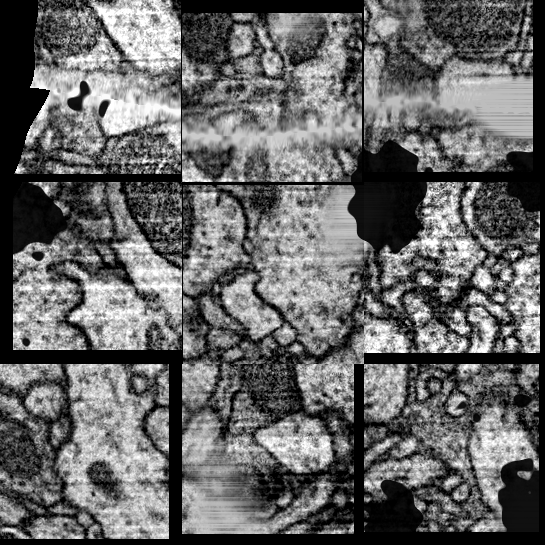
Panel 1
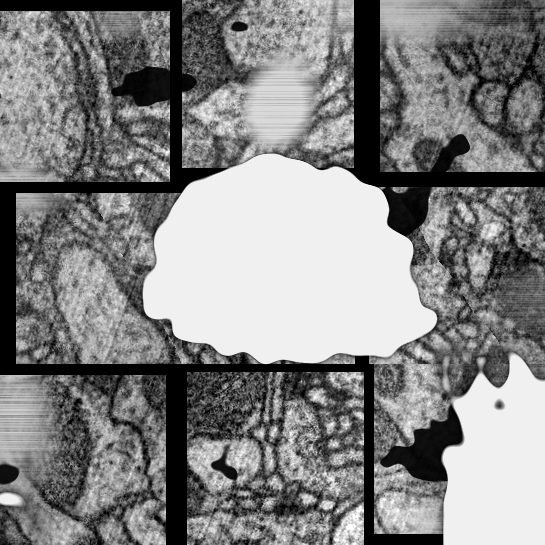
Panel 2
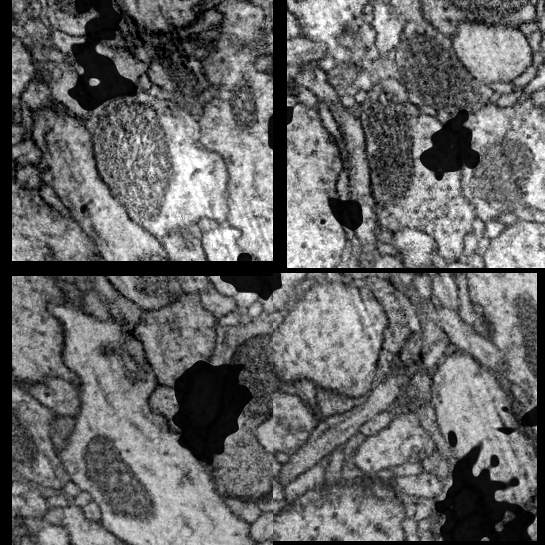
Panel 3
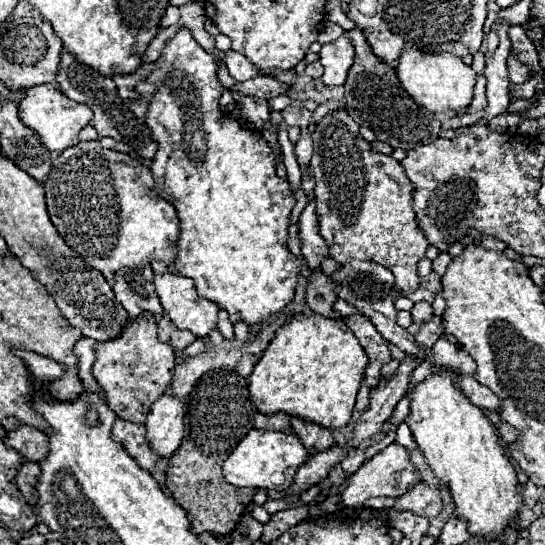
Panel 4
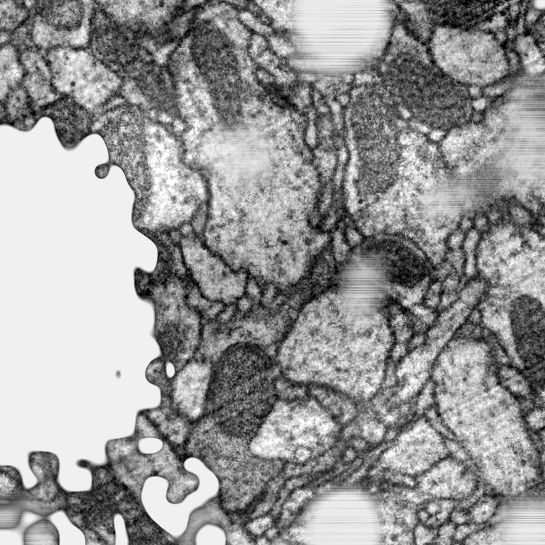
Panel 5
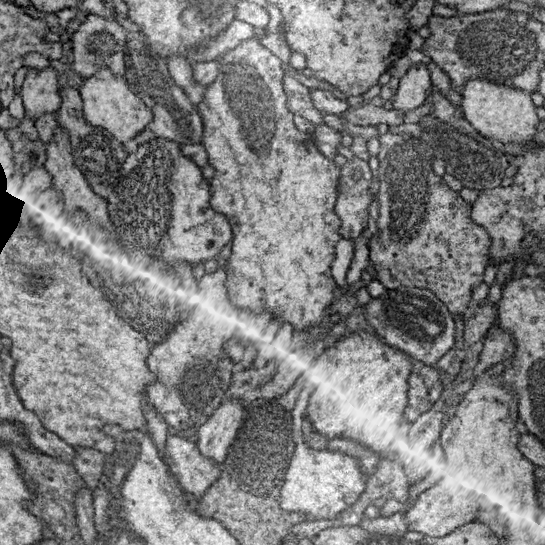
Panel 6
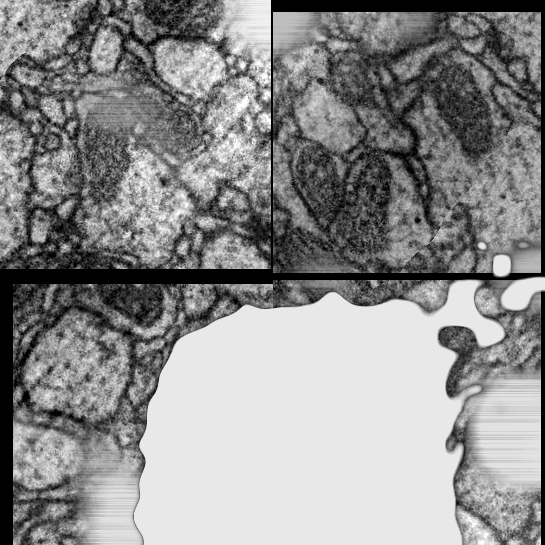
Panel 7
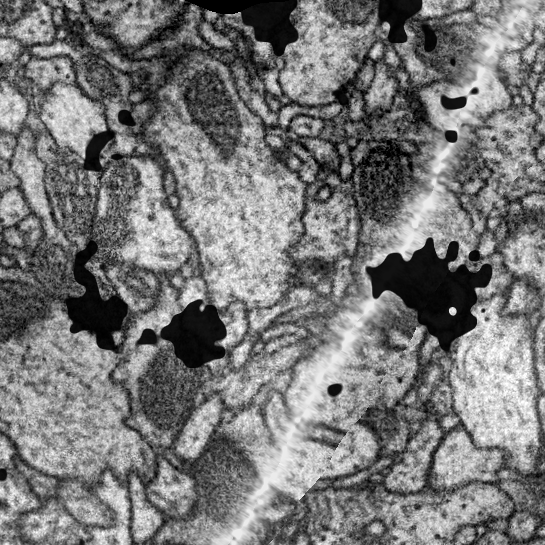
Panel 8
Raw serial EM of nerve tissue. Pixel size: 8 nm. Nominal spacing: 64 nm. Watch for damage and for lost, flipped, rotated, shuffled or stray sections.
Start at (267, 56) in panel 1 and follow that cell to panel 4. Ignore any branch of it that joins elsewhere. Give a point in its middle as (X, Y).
(240, 69)

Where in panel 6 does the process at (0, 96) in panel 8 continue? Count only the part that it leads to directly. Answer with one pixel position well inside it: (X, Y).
(40, 92)

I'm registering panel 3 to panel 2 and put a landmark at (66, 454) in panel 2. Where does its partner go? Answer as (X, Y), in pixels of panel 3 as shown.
(149, 178)

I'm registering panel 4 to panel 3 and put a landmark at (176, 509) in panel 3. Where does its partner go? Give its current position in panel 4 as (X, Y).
(141, 544)

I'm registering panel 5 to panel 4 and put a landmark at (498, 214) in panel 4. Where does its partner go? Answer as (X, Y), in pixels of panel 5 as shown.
(529, 196)

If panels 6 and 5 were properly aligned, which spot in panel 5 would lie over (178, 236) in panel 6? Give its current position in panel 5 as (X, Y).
(152, 195)

